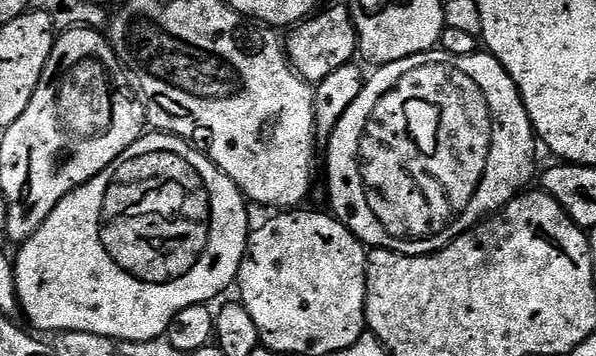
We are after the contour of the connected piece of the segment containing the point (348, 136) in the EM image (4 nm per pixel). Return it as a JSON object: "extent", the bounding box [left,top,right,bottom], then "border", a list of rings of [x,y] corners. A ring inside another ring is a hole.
{"extent":[325,51,539,257],"border":[[[444,51],[416,53],[407,59],[399,59],[390,65],[382,65],[376,72],[377,74],[374,77],[370,76],[366,80],[365,86],[359,91],[359,99],[355,99],[355,103],[351,103],[351,107],[347,107],[343,119],[339,119],[339,123],[327,137],[329,158],[326,159],[325,165],[329,168],[329,201],[333,204],[331,213],[338,221],[344,223],[366,247],[390,249],[392,253],[399,253],[402,257],[426,257],[428,253],[446,249],[456,237],[462,237],[474,225],[504,209],[514,197],[518,196],[528,186],[525,184],[533,177],[533,164],[537,161],[539,145],[535,140],[533,124],[527,115],[523,99],[511,79],[511,75],[507,75],[507,71],[499,63],[499,59],[495,59],[492,53],[488,51],[478,51],[471,55],[451,55]],[[373,163],[375,165],[383,163],[387,167],[371,169]],[[373,173],[375,173],[375,187],[377,187],[377,181],[379,181],[379,173],[383,173],[383,177],[387,175],[387,187],[379,187],[379,189],[391,191],[393,199],[395,199],[393,205],[397,205],[397,209],[393,209],[393,211],[397,211],[395,239],[379,234],[374,215],[367,214],[365,201],[369,201],[369,199],[365,199],[365,197],[369,197],[369,193],[361,193],[361,179],[367,179],[367,185],[371,187],[371,175]]]}

